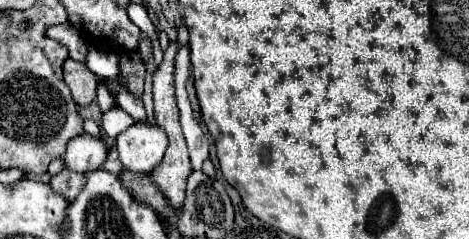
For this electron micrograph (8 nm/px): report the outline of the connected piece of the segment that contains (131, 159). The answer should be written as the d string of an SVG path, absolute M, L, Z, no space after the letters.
M135 122L117 136L117 152L129 172L151 172L167 150L165 130L157 124Z

